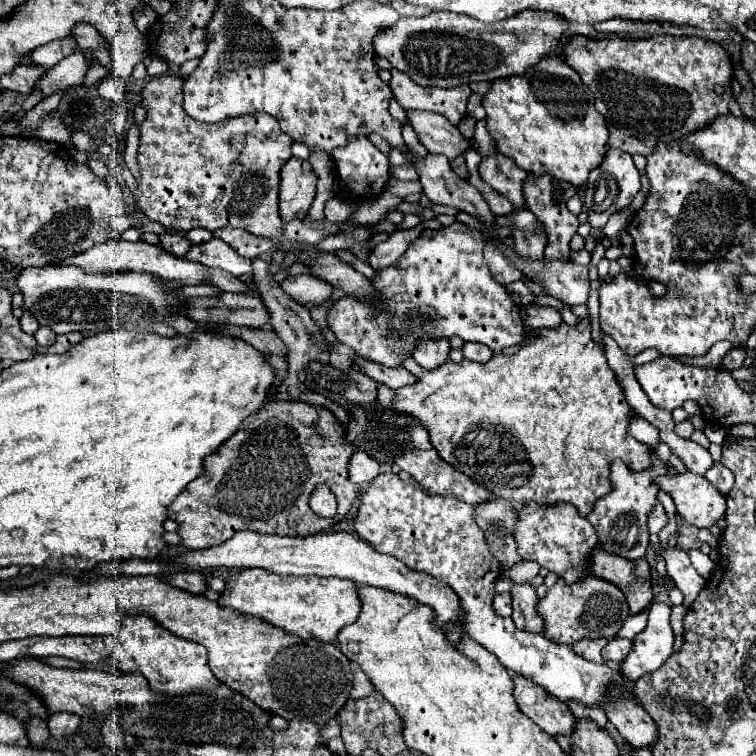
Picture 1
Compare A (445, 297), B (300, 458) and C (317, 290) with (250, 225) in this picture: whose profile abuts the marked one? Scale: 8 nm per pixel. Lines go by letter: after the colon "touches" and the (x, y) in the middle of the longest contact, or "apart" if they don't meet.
A: touches (359, 298)
B: apart
C: touches (323, 280)

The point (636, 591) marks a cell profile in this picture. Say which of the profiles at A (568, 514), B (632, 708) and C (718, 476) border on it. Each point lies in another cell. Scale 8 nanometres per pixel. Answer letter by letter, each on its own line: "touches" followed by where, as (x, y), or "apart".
A: touches (591, 559)
B: apart
C: apart

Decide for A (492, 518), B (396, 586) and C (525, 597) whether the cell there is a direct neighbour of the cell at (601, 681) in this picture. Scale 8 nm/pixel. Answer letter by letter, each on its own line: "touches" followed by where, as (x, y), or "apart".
A: touches (486, 540)
B: touches (418, 571)
C: touches (523, 629)

